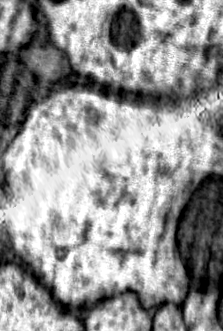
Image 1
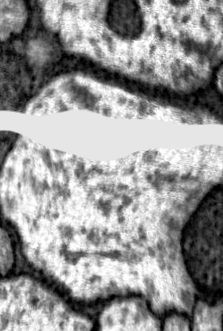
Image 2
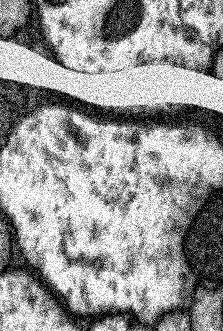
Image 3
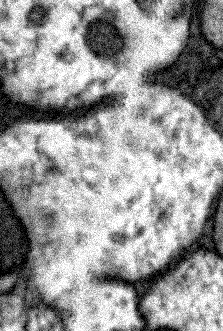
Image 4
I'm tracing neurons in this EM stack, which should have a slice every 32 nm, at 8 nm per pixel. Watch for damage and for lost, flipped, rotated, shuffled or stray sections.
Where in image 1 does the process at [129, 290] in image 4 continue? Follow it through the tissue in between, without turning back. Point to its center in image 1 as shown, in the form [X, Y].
[117, 329]

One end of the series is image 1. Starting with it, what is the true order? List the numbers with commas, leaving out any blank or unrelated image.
1, 2, 3, 4

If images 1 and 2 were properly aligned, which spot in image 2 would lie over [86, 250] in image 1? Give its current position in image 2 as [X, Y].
[95, 253]

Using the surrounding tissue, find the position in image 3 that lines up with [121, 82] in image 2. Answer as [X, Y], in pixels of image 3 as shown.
[113, 119]

